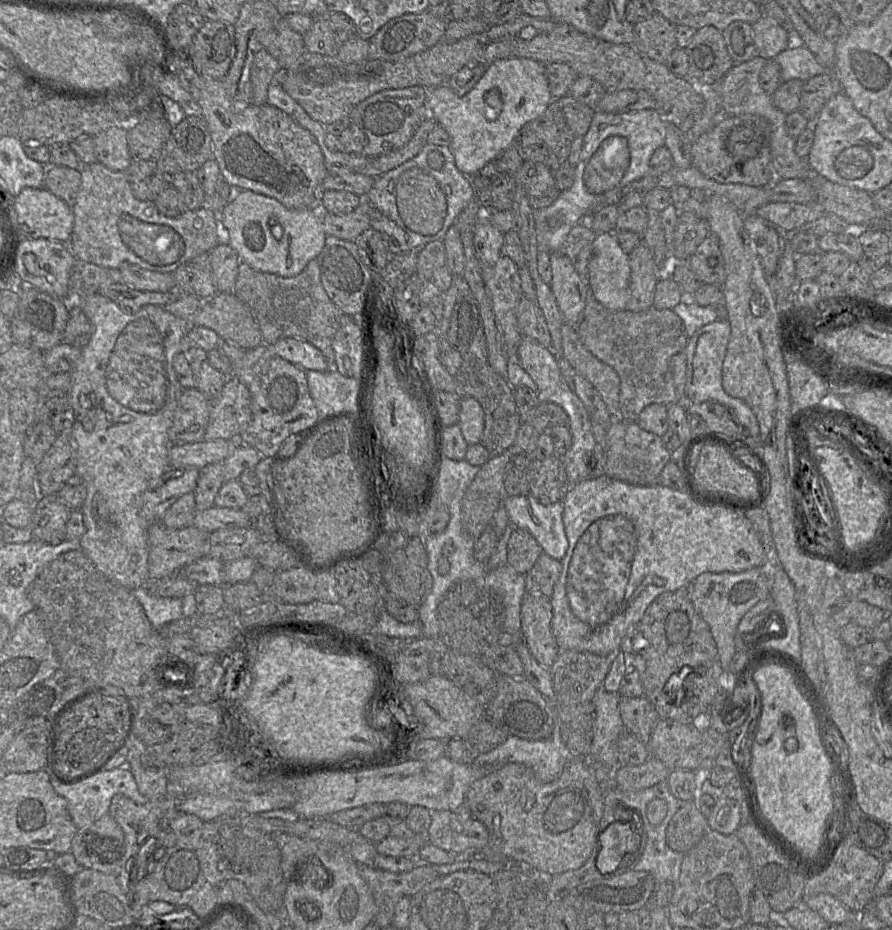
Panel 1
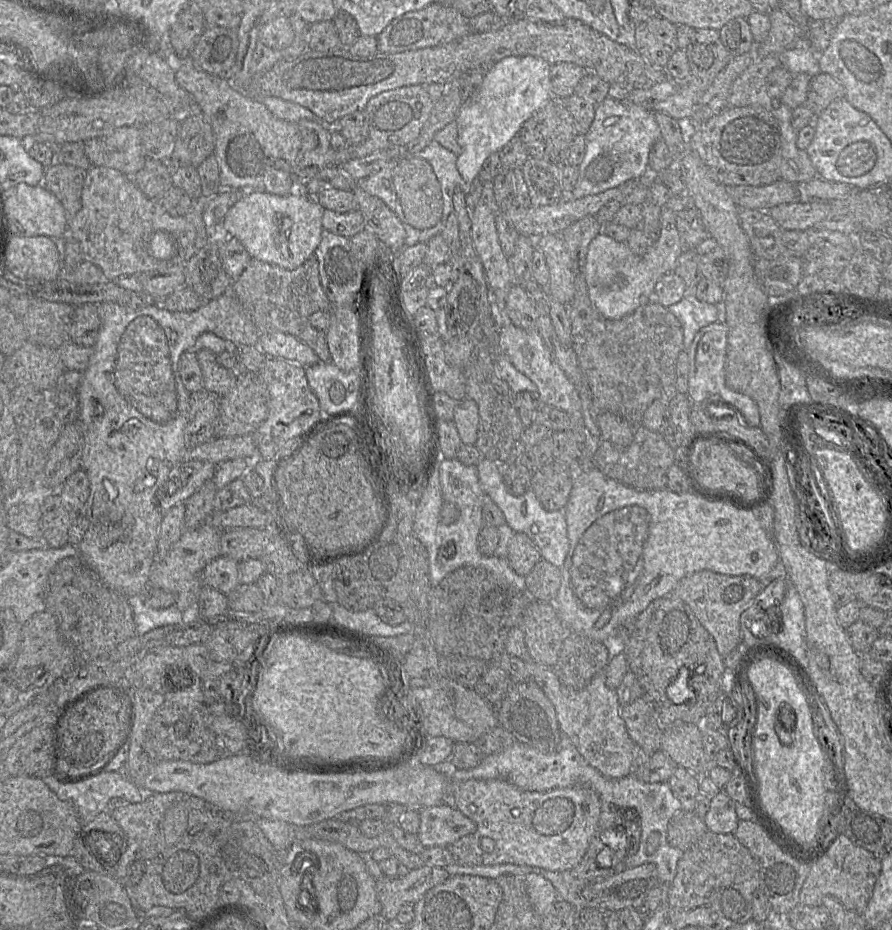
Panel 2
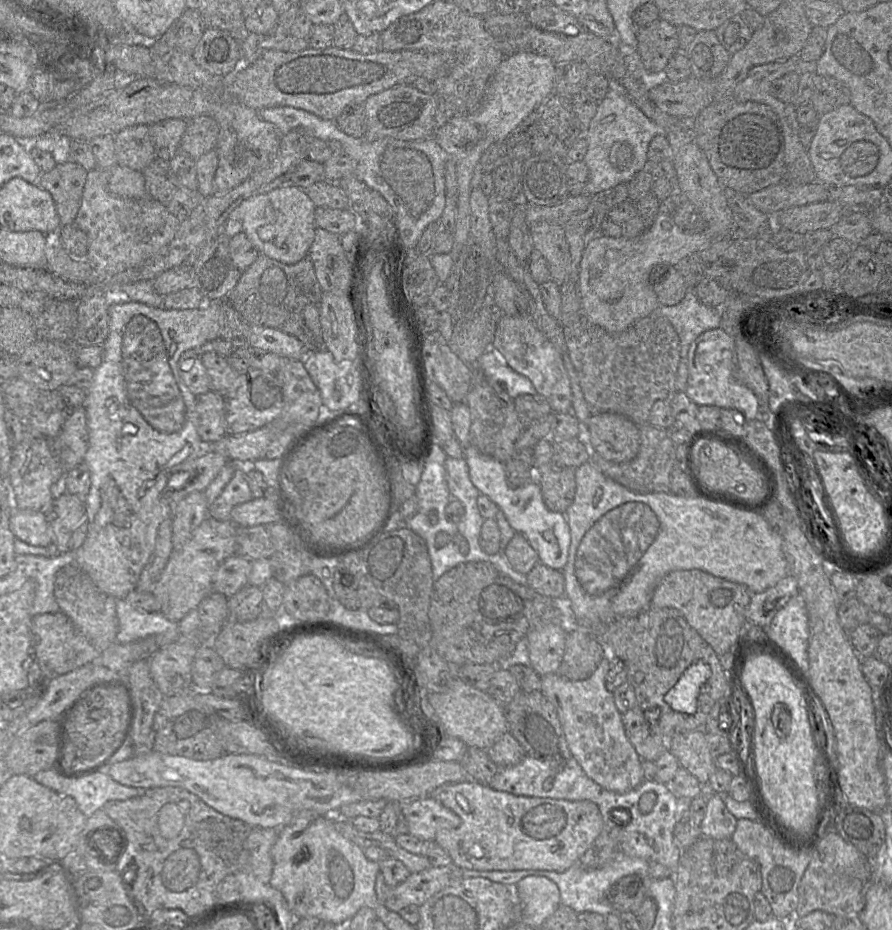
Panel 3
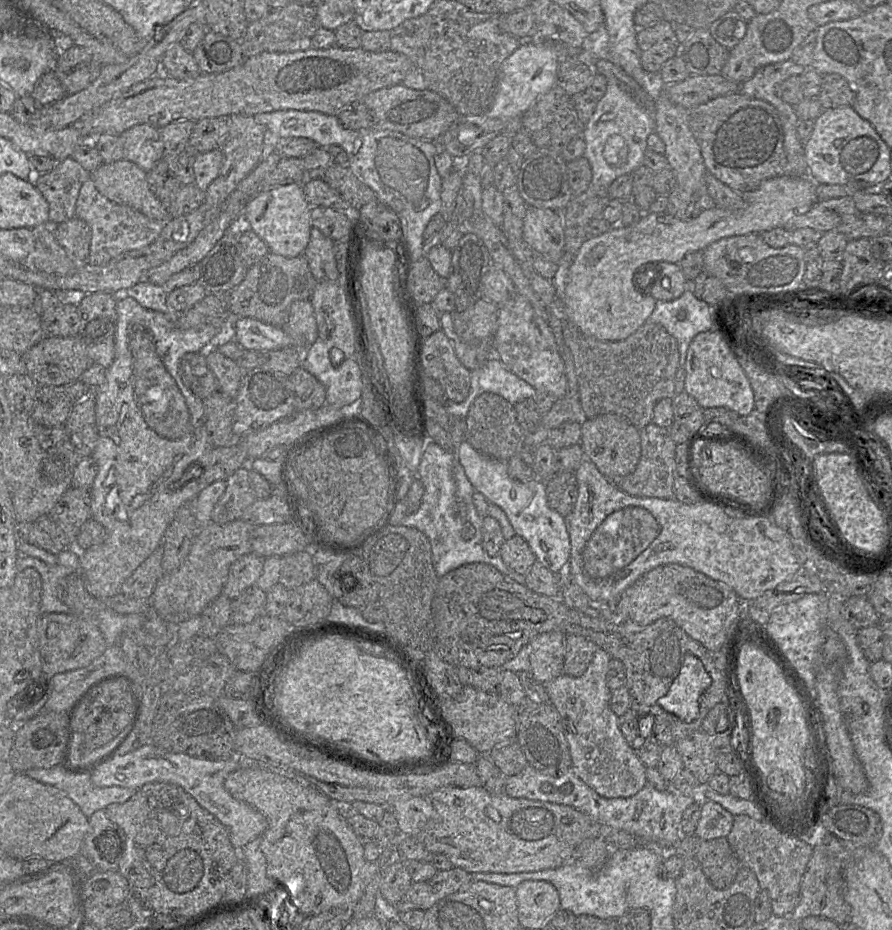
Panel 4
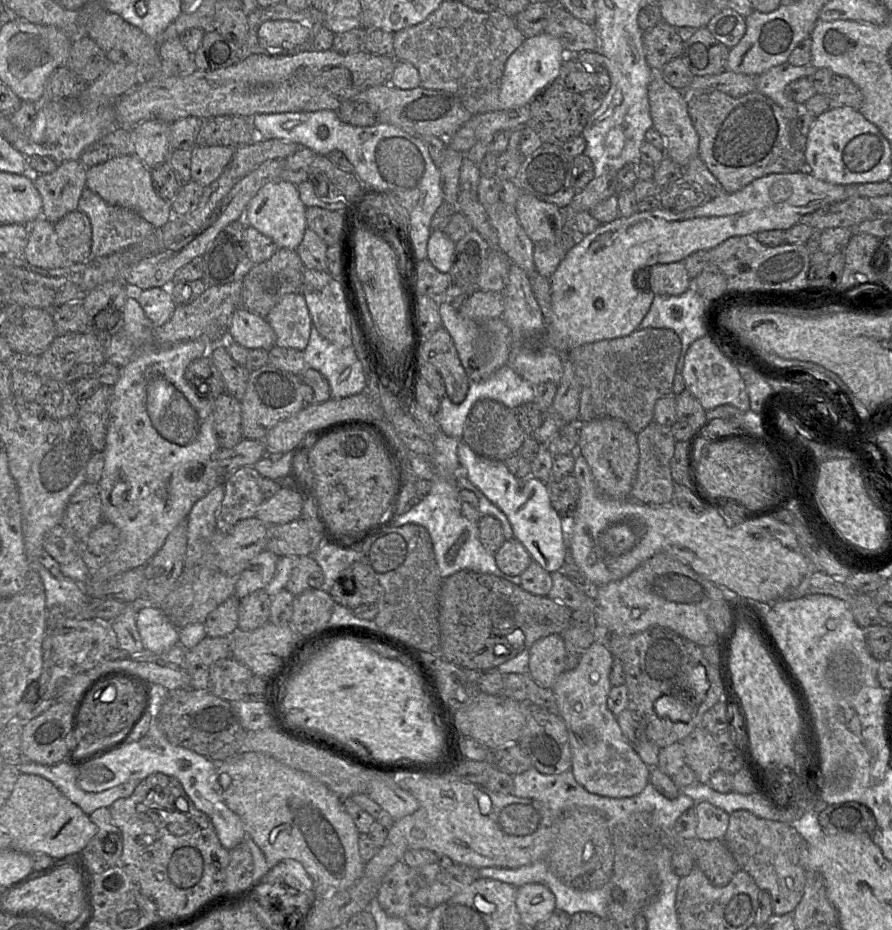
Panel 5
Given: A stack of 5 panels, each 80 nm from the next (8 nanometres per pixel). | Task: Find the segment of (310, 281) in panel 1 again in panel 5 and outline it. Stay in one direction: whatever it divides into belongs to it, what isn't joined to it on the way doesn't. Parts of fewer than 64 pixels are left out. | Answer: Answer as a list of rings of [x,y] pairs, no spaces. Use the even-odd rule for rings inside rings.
[[[278,248],[268,260],[254,264],[244,276],[240,307],[257,316],[266,318],[269,311],[284,295],[301,292],[304,269],[304,264],[295,250]]]

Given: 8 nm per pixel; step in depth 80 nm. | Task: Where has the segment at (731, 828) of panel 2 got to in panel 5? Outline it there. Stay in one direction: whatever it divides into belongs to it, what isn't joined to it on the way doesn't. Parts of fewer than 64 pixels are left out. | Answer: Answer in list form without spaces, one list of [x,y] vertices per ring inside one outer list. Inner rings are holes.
[[[707,801],[697,802],[695,808],[698,816],[696,837],[703,840],[723,839],[730,814]]]

